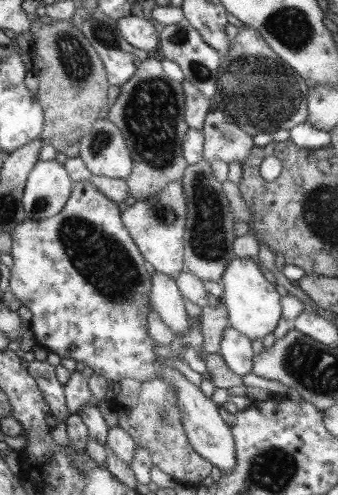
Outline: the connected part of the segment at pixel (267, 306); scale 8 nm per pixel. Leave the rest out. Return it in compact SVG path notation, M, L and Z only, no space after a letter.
M235 257L223 271L222 280L224 292L220 298L225 305L228 327L237 330L253 340L263 340L265 335L275 330L281 319L282 303L279 303L279 293L275 291L273 283L269 283L261 269L255 265L255 259L249 257Z

